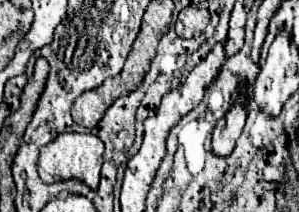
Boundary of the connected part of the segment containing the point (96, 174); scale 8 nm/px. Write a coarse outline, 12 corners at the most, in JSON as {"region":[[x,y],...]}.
{"region":[[62,133],[40,149],[44,183],[78,179],[98,189],[104,143]]}

